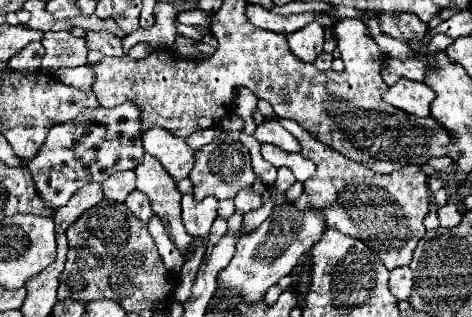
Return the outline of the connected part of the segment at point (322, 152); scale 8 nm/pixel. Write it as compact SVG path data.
M278 118L278 122L292 136L296 136L296 140L300 140L302 156L314 160L314 164L318 166L316 174L310 180L304 182L302 196L294 202L296 210L320 214L320 216L324 216L326 228L336 228L342 234L364 240L368 244L368 248L372 248L380 256L380 260L384 262L386 268L392 270L392 268L398 268L398 266L408 266L418 240L426 232L422 220L430 212L430 194L428 194L428 186L426 186L426 174L420 170L420 166L408 166L408 168L396 170L392 174L378 174L378 172L374 172L374 170L370 170L370 168L366 168L366 166L362 166L354 160L348 160L346 156L340 156L340 152L336 152L330 146L326 146L324 142L316 140L298 122L286 120L286 118Z

